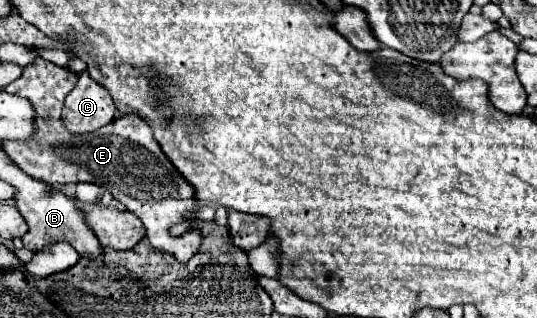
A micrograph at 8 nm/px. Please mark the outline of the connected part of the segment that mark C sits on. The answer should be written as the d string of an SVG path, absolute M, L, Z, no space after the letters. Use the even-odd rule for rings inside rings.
M86 71L80 73L80 79L78 79L76 87L68 93L62 108L64 127L68 127L68 131L72 131L72 135L92 133L96 129L108 125L114 117L116 117L116 107L112 103L112 97L108 95L108 91L104 91L104 87L100 87L100 83L96 83Z

